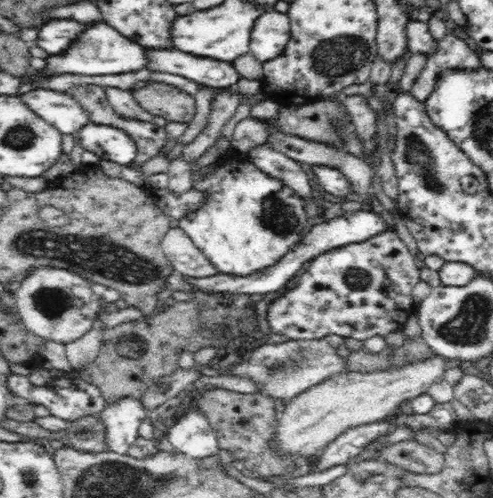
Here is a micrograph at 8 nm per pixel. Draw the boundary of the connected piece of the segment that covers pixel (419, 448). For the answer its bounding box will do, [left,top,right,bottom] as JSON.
[380,440,445,473]

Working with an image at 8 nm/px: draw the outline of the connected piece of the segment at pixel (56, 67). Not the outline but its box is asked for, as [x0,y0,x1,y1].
[26,21,148,85]

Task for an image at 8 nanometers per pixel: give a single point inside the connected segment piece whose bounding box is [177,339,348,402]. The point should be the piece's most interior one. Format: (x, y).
(284, 370)

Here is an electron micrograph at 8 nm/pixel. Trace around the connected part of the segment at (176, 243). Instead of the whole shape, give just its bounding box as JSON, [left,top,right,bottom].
[161,227,219,278]

